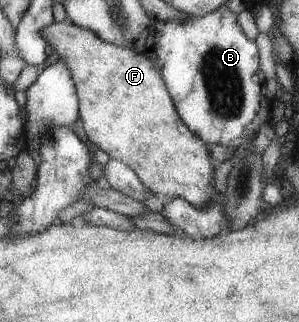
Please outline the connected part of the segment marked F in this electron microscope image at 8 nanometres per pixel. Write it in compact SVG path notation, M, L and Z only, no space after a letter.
M55 21L43 30L41 36L59 54L59 58L69 64L80 96L80 119L91 143L107 153L110 160L116 159L127 164L153 194L161 193L172 199L183 198L196 208L209 208L216 203L214 197L219 194L215 189L217 163L211 159L207 144L181 119L162 70L151 58L142 55L137 49L104 42L93 30L74 23L68 26L63 21Z

